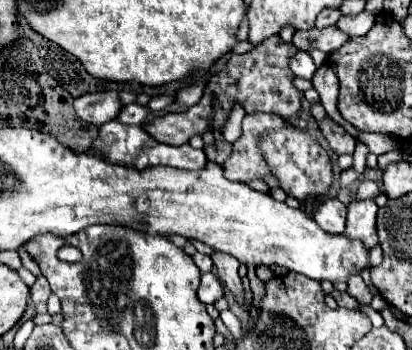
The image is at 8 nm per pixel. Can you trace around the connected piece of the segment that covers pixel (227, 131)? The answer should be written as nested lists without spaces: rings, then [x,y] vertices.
[[[235,105],[233,107],[230,117],[221,132],[226,141],[233,144],[240,138],[241,123],[245,115],[246,111],[241,105]]]

